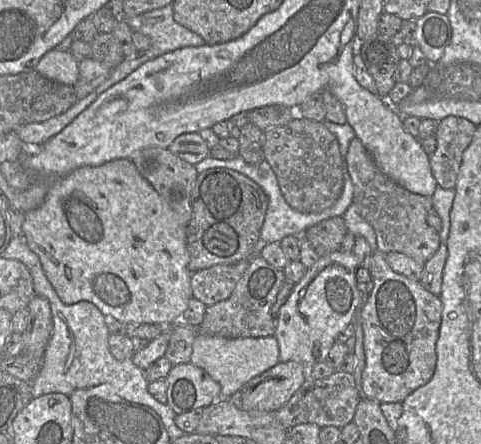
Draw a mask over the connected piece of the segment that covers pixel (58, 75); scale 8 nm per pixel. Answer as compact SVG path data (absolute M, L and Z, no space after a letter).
M53 49L40 59L35 71L49 80L74 86L79 77L79 62L70 51Z

